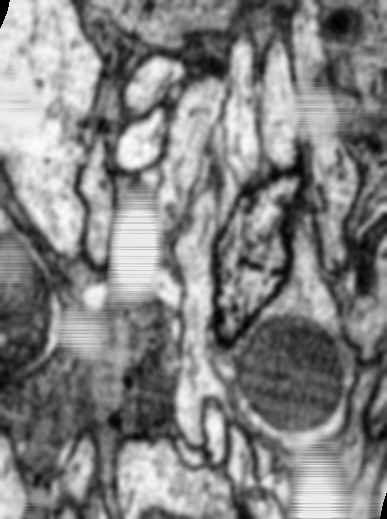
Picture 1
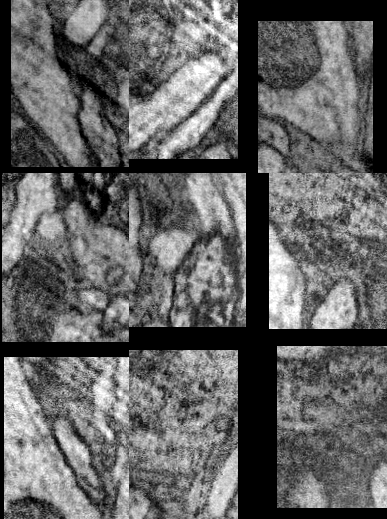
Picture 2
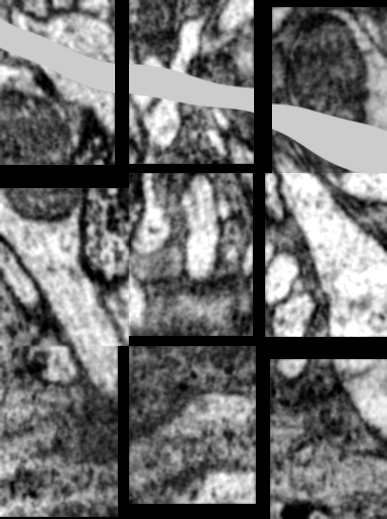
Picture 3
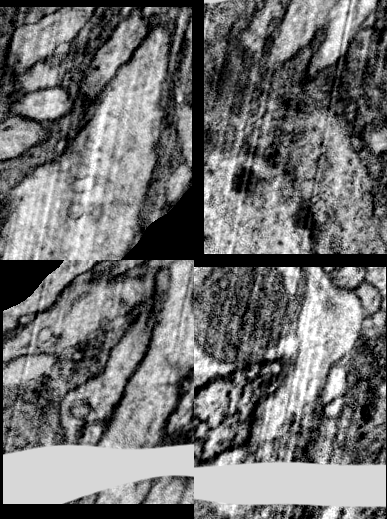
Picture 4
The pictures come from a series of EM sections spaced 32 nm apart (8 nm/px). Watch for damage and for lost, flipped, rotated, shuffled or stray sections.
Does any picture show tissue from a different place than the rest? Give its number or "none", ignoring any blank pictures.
none

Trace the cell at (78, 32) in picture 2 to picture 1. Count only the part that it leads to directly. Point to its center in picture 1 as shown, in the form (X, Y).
(135, 150)

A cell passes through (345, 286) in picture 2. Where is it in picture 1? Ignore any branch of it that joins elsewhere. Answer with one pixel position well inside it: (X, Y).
(146, 89)

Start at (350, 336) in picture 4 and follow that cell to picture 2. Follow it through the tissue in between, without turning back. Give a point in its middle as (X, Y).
(110, 259)

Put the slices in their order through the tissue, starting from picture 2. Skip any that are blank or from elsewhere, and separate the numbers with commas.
2, 3, 4, 1

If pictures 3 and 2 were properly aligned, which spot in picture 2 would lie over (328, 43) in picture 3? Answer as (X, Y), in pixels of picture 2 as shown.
(129, 52)

